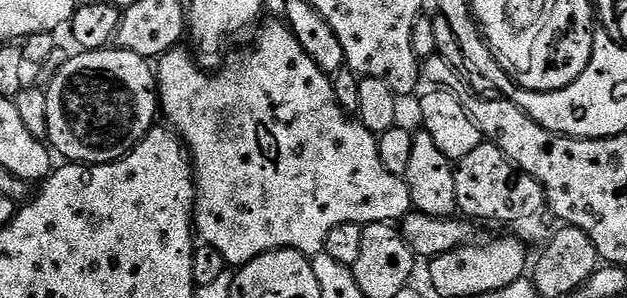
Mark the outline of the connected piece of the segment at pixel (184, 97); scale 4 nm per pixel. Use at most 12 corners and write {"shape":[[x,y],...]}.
{"shape":[[280,18],[163,119],[195,235],[243,266],[413,211],[377,133]]}

